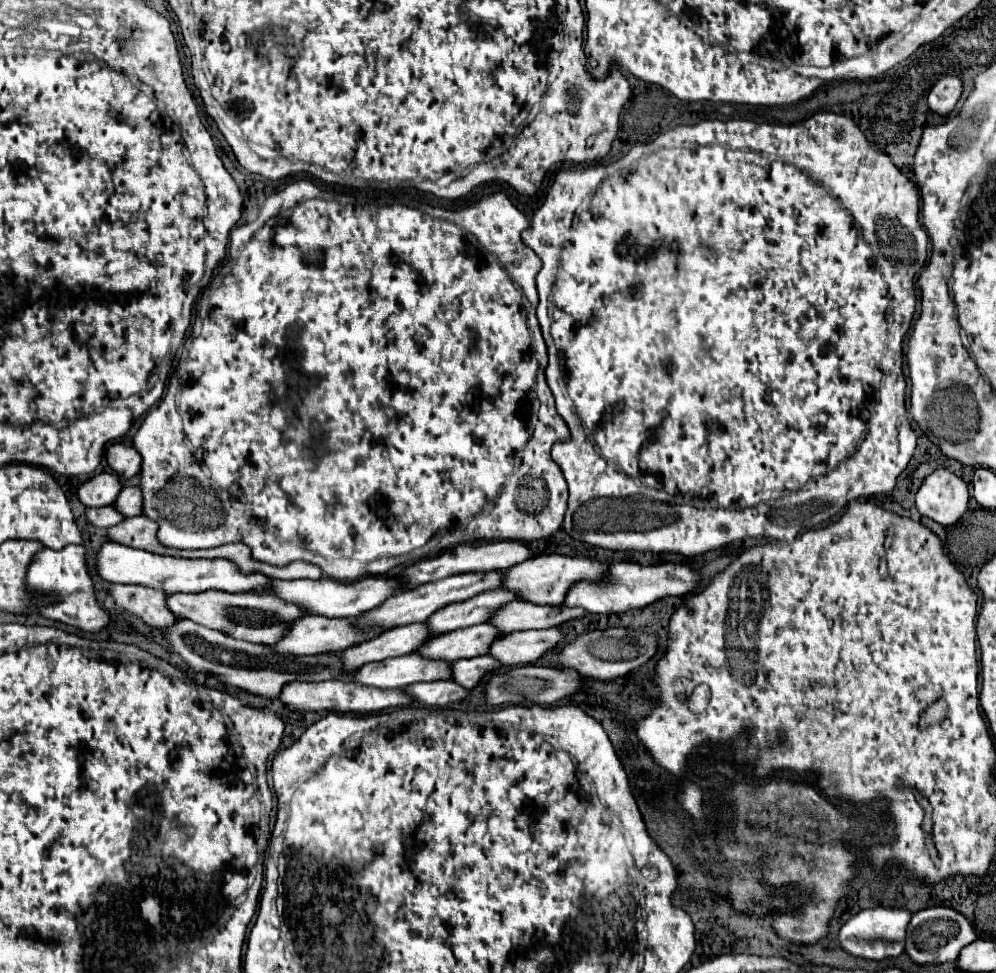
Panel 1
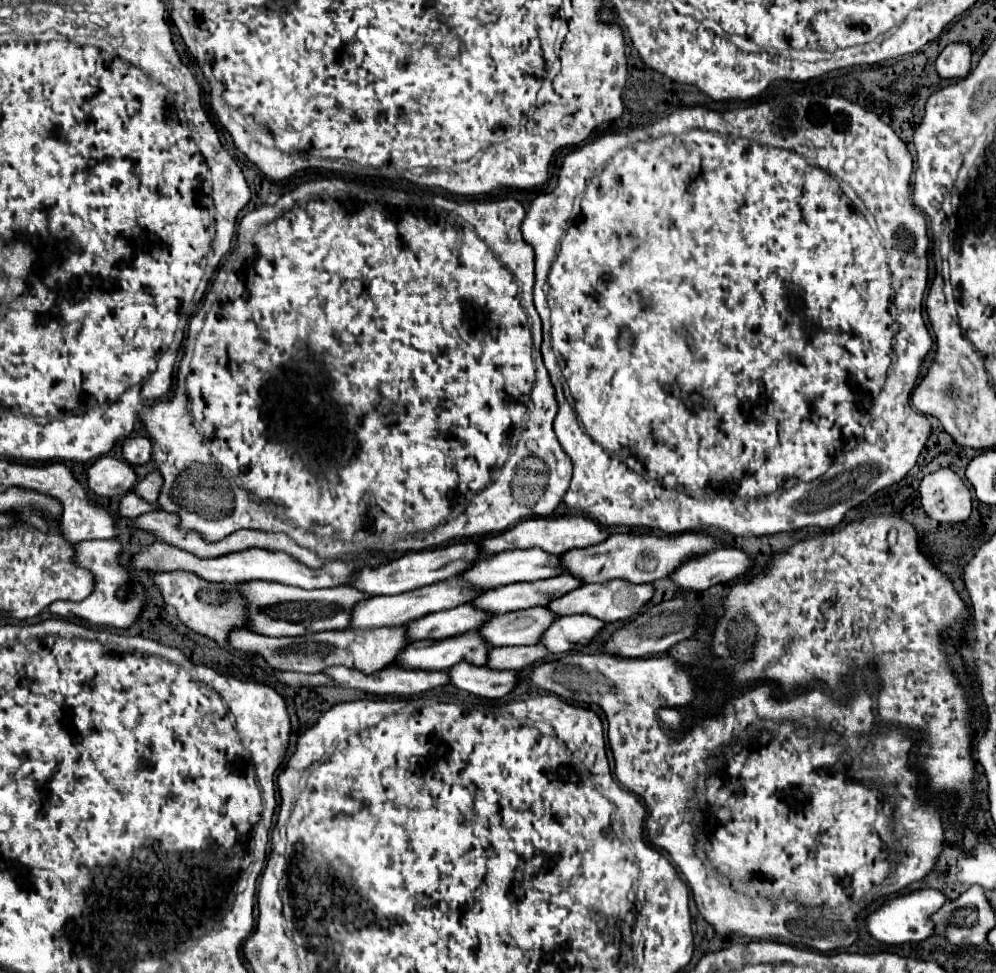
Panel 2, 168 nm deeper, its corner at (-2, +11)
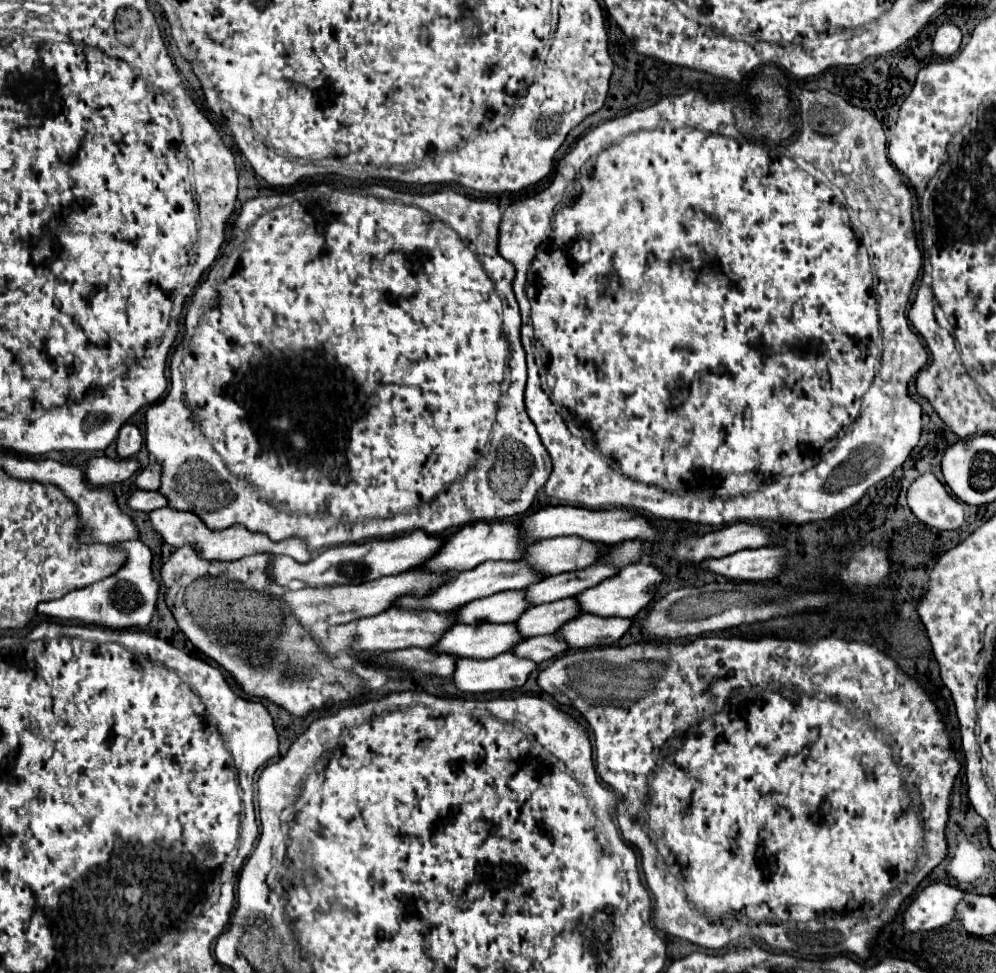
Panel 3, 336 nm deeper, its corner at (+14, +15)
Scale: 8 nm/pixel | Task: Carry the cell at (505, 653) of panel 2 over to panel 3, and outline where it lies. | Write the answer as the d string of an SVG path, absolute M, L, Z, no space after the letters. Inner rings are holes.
M548 634L548 636L528 638L528 640L520 642L512 652L520 658L530 658L530 660L540 664L540 662L556 658L568 650L570 648L568 648L568 644L564 644L564 640L556 640L554 634Z

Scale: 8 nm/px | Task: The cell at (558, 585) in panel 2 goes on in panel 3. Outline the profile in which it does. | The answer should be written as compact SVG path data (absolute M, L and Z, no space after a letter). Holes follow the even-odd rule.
M596 564L580 572L564 572L556 576L546 576L544 580L528 586L524 592L530 604L556 602L562 598L570 598L576 592L582 592L584 588L592 588L592 584L600 584L600 580L608 580L608 576L616 576L616 572L620 570L608 568L606 564Z

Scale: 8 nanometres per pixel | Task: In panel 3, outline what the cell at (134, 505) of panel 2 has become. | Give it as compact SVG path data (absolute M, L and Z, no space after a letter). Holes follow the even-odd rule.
M136 490L130 500L128 506L132 510L142 510L142 512L152 512L156 508L164 508L168 506L168 498L160 492L146 492L146 490Z

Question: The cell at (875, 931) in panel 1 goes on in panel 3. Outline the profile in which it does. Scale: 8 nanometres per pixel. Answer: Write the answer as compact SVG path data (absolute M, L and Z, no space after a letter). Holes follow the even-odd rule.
M944 882L930 884L908 906L904 914L904 928L908 932L934 930L950 924L956 918L956 906L964 898L964 892Z

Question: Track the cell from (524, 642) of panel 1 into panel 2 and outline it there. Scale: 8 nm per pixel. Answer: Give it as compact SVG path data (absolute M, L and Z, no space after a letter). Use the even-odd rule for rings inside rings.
M584 614L560 616L550 624L550 628L546 628L538 644L544 646L552 654L568 652L568 650L588 644L602 626L604 626L602 620L584 616Z

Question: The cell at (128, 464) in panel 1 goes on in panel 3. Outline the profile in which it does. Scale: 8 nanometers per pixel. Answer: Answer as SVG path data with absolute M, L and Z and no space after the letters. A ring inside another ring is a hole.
M124 424L120 430L120 436L116 440L116 450L120 458L132 458L142 448L142 432L134 424Z

